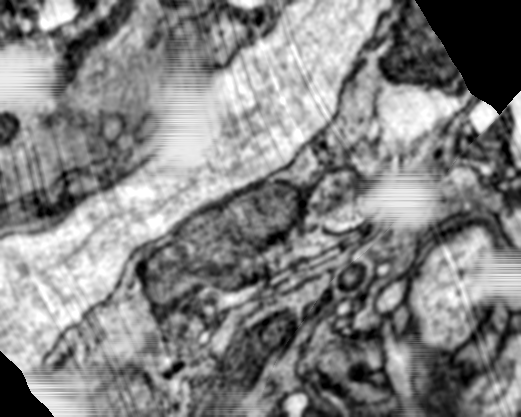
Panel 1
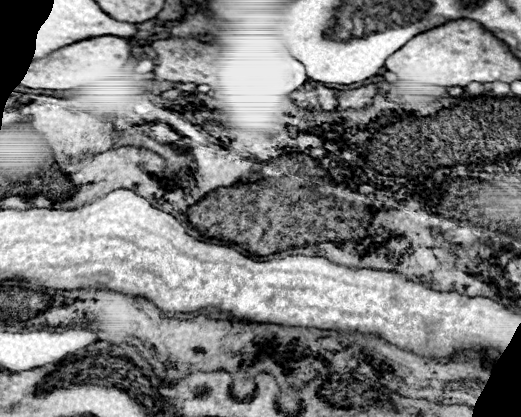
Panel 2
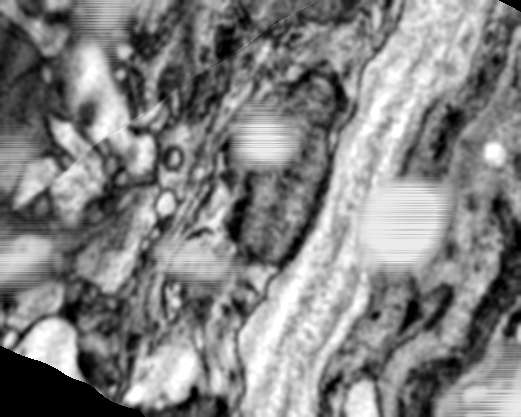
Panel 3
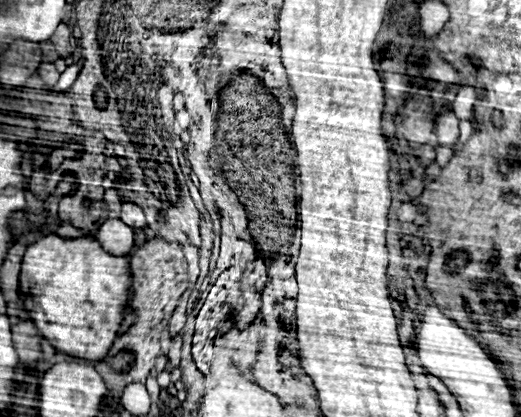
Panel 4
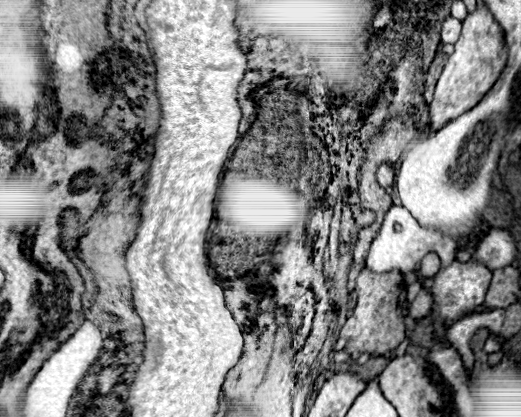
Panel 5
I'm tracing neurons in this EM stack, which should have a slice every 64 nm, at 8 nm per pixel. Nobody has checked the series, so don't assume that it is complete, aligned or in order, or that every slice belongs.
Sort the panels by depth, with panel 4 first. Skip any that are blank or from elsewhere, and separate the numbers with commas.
4, 1, 3, 5, 2

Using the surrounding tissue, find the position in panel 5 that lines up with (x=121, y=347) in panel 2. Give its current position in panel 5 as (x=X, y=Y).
(x=83, y=300)

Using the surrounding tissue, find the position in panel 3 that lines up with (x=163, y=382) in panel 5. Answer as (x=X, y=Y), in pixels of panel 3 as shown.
(x=297, y=404)

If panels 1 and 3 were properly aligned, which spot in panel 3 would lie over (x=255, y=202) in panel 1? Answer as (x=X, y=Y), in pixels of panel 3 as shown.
(x=284, y=225)

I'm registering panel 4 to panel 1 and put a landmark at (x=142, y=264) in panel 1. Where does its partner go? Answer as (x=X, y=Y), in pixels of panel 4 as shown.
(x=274, y=93)

